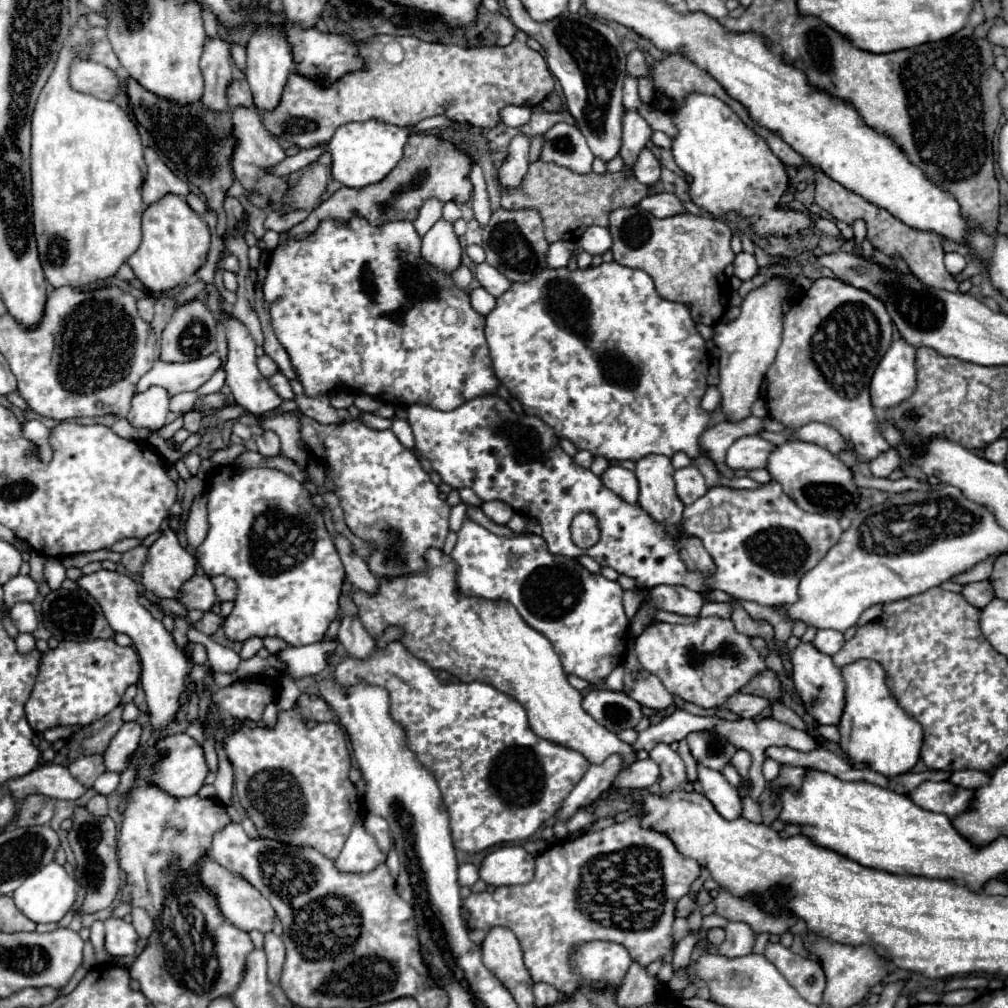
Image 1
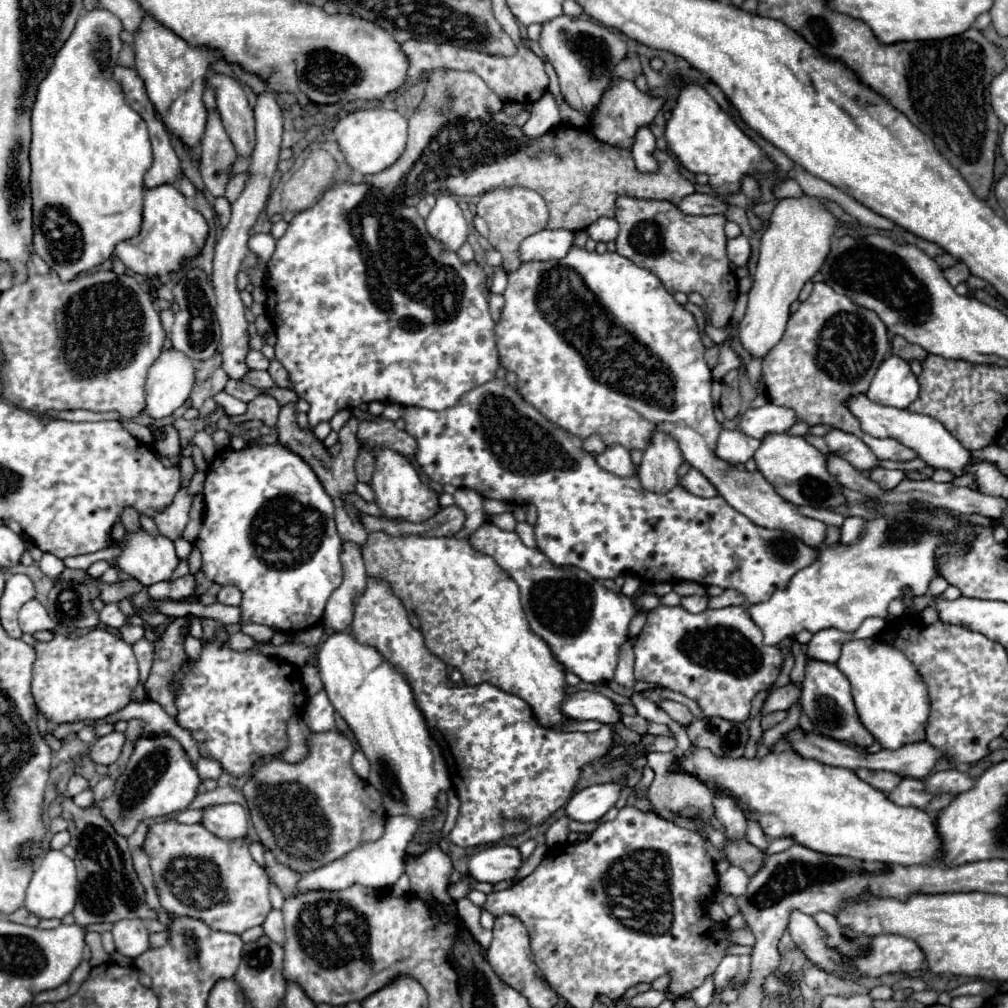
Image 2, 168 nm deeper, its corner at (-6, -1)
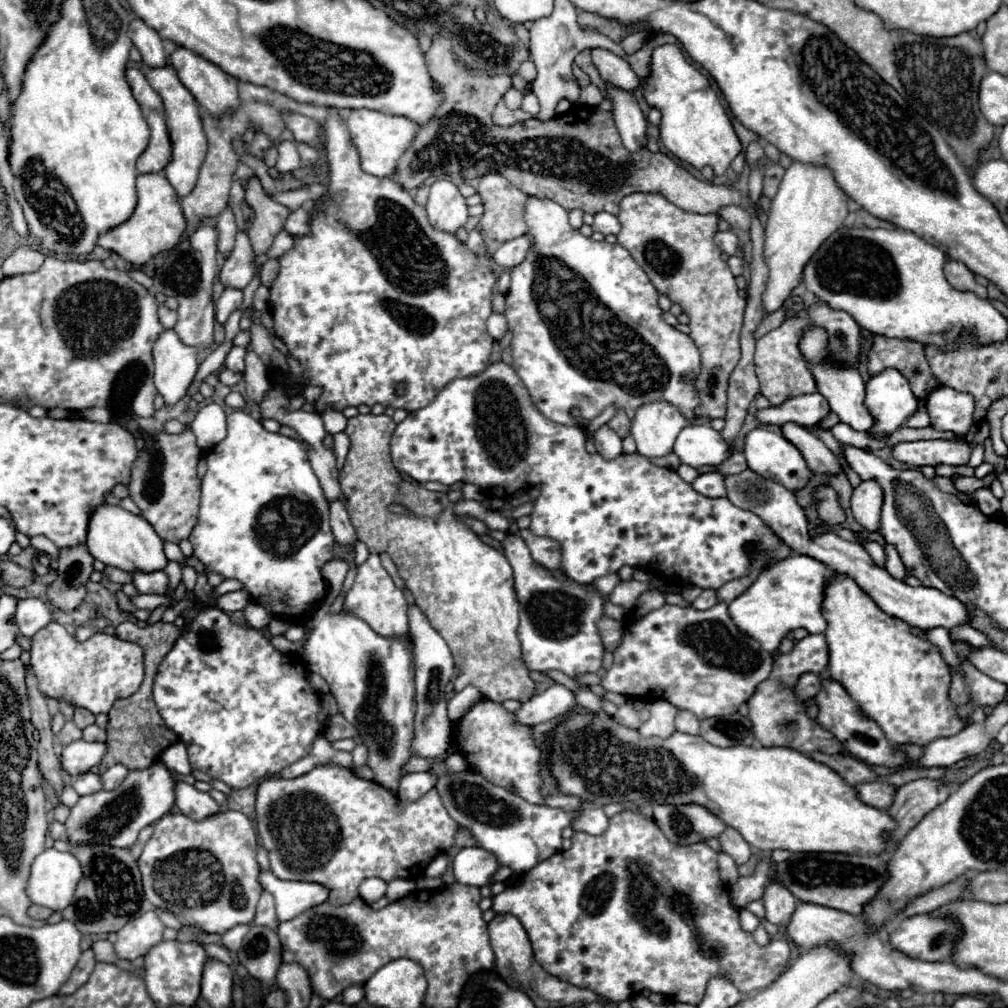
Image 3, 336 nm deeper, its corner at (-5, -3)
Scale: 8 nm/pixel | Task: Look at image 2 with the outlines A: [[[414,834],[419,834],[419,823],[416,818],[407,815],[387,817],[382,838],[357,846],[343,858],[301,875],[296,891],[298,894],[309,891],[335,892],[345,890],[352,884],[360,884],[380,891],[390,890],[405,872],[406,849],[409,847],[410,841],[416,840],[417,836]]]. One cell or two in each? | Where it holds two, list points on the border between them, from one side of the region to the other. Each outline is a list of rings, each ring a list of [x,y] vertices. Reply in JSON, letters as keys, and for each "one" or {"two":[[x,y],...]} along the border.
{"A":"one"}

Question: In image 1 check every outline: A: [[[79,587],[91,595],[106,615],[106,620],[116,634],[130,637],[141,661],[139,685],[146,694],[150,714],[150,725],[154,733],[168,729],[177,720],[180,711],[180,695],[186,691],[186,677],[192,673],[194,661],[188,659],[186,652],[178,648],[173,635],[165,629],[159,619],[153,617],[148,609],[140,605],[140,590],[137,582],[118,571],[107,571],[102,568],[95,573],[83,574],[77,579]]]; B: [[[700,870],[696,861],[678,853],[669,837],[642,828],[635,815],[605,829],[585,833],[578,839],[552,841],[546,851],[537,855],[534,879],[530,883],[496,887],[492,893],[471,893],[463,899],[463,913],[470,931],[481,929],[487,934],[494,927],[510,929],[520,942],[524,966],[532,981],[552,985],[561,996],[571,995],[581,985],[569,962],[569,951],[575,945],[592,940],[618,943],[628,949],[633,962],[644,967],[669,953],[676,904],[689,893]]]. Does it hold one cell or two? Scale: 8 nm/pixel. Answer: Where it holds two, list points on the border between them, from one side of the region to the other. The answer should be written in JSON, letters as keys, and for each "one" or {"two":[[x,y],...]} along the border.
{"A":"one","B":"one"}

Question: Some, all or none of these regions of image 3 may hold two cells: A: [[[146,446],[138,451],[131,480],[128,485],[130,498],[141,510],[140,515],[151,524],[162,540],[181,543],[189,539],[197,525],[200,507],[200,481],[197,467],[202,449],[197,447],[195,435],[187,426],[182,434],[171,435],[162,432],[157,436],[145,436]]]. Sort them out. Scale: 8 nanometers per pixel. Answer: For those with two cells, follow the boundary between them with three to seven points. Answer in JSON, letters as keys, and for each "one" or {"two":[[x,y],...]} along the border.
{"A":"one"}

